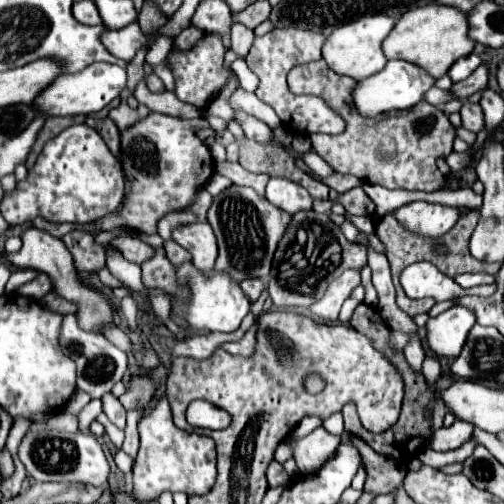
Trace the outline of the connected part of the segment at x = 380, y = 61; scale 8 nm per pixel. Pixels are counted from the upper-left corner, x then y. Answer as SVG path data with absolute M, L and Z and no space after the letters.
M388 15L358 17L352 23L336 27L328 35L328 39L322 47L322 57L328 63L328 67L334 69L338 75L348 75L354 81L362 81L362 79L374 75L374 73L378 73L382 69L382 65L386 65L386 57L380 51L380 45L388 37L392 27L394 27L394 19L388 17Z

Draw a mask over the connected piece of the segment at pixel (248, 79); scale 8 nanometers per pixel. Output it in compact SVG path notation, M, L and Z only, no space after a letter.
M236 59L231 67L238 76L240 85L248 92L255 92L258 87L258 77L250 71L245 60Z

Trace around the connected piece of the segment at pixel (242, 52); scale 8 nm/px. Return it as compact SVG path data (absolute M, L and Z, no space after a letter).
M234 23L234 28L231 28L230 50L236 51L240 57L246 57L252 41L254 41L252 29L248 29L248 27L242 25L242 23Z

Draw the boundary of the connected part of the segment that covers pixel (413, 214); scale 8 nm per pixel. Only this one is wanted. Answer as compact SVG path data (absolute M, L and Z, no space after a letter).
M412 201L390 211L390 215L394 215L396 221L404 225L404 229L430 238L448 233L460 219L460 213L462 211L458 207L444 207L426 201Z

